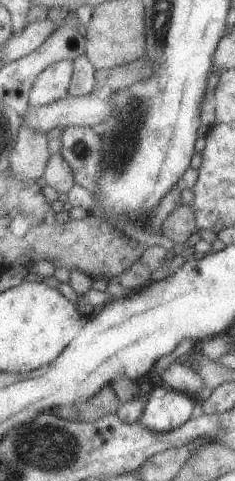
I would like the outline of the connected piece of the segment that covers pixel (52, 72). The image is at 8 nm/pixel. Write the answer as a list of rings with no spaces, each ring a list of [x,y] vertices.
[[[61,60],[44,67],[35,79],[28,95],[27,107],[36,109],[40,105],[52,103],[56,99],[62,99],[68,94],[73,73],[73,61]]]

